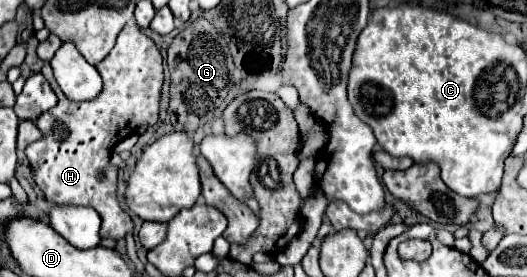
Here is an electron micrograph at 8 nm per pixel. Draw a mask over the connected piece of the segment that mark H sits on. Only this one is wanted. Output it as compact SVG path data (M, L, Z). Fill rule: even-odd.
M127 23L119 33L119 41L113 51L97 65L105 89L93 101L69 101L53 79L51 65L45 63L41 73L49 81L51 89L59 97L59 103L45 111L35 125L43 137L33 141L25 155L29 159L33 179L43 191L49 203L77 203L93 207L101 215L105 227L103 239L123 239L133 231L131 217L121 209L117 201L117 167L109 163L113 147L133 135L143 123L153 125L159 117L159 95L163 85L163 57L157 45L135 23ZM105 171L105 179L97 179L97 173Z

